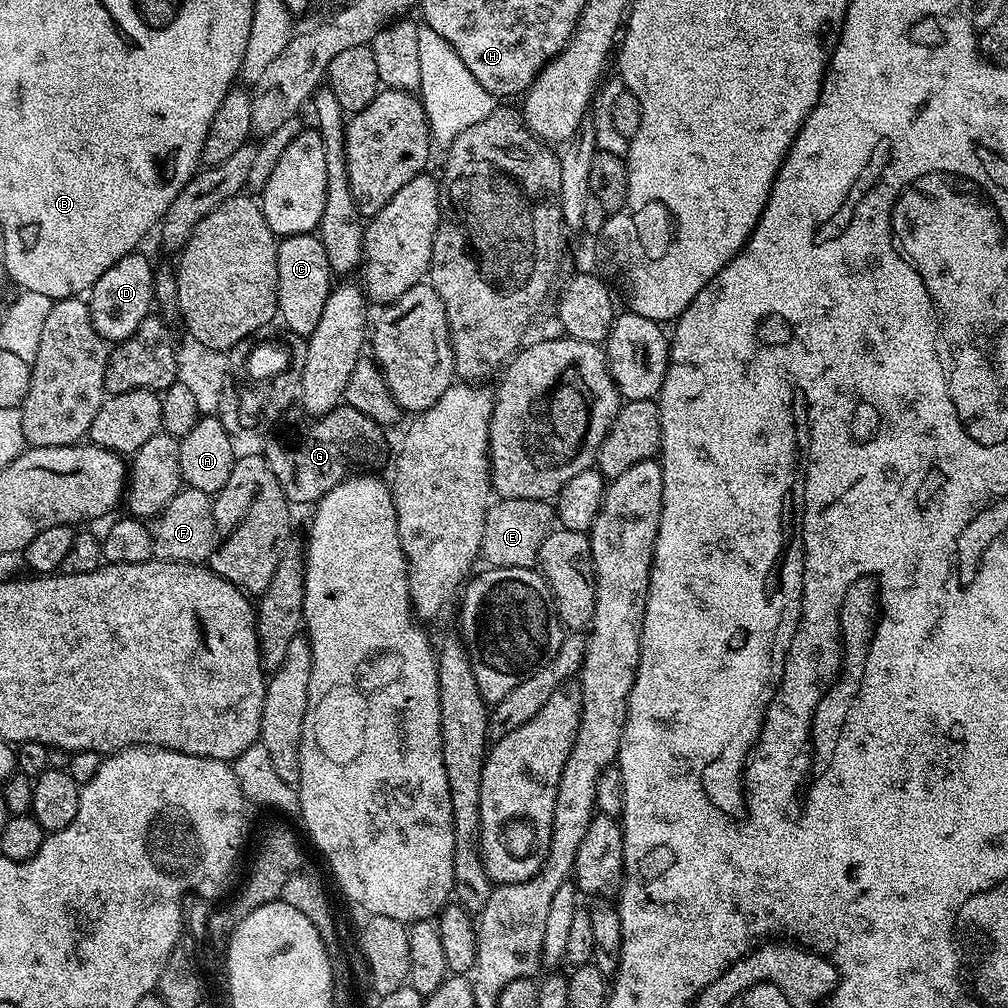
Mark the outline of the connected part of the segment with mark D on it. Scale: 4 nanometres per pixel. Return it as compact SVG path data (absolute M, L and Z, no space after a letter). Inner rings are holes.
M137 250L118 258L98 282L94 282L92 291L86 303L90 310L90 318L94 322L94 330L105 342L119 342L130 338L138 326L153 311L154 301L154 264L143 256L143 251Z

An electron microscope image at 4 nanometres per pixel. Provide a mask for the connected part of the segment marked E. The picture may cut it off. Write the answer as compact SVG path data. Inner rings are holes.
M501 500L489 503L486 522L482 526L480 556L485 565L493 568L536 568L540 558L540 547L554 528L554 508L546 500Z

